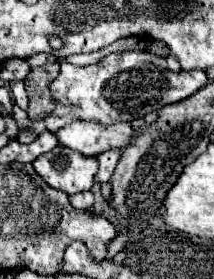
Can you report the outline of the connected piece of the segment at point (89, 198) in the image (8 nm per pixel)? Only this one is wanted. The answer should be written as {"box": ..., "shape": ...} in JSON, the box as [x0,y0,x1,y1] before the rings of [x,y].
{"box":[70,192,94,210],"shape":[[[78,192],[78,194],[74,194],[74,196],[70,196],[70,204],[74,206],[74,208],[80,208],[80,210],[90,210],[92,208],[92,204],[94,204],[94,196],[92,196],[92,192]]]}

